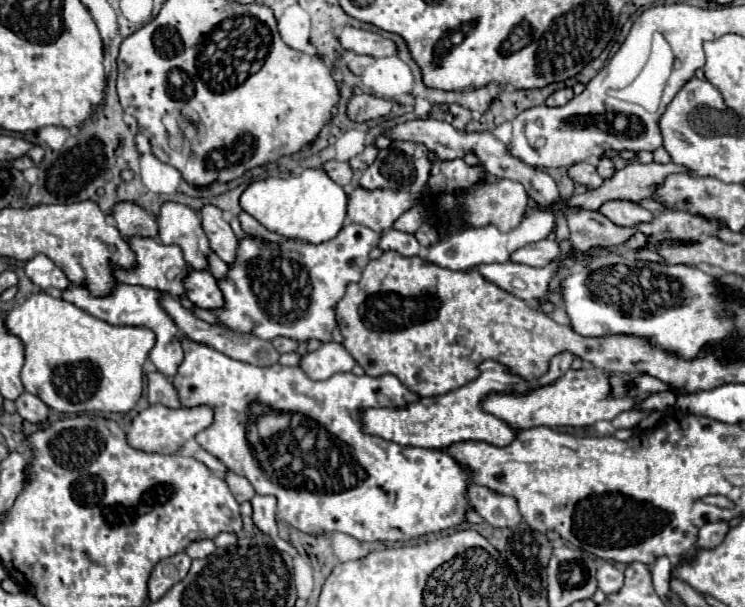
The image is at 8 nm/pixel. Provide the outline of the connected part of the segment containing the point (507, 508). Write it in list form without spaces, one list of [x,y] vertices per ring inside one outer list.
[[[469,485],[469,503],[493,527],[513,527],[521,521],[517,499],[495,493],[489,487]]]

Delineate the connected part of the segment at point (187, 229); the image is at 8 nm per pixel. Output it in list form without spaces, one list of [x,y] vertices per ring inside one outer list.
[[[165,203],[161,207],[157,223],[161,243],[179,245],[183,249],[185,261],[195,271],[209,269],[209,255],[213,251],[209,247],[209,239],[203,231],[201,217],[197,211],[179,203]]]

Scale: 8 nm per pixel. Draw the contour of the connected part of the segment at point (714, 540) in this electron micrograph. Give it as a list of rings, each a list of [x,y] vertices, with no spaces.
[[[717,521],[717,523],[707,523],[699,529],[699,547],[713,547],[721,543],[721,537],[725,537],[725,533],[729,531],[729,523],[727,521]]]

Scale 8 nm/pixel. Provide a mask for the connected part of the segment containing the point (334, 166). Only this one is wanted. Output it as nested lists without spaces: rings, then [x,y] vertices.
[[[327,161],[323,165],[323,169],[327,171],[327,175],[341,187],[351,187],[355,171],[351,169],[349,163],[341,163],[341,161]]]

